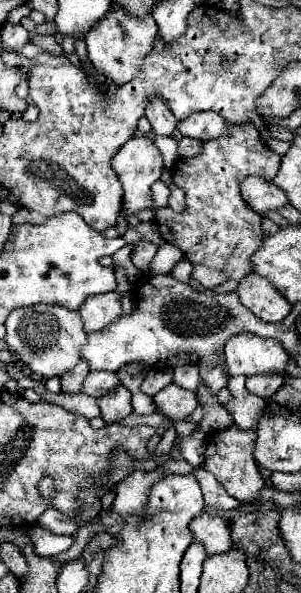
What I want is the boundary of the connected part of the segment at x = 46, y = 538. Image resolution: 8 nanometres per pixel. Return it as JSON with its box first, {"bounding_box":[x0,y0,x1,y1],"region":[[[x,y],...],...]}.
{"bounding_box":[29,526,75,556],"region":[[[33,526],[29,530],[29,538],[33,540],[33,550],[39,556],[53,556],[57,552],[69,550],[75,544],[75,536],[61,536],[43,526]]]}

